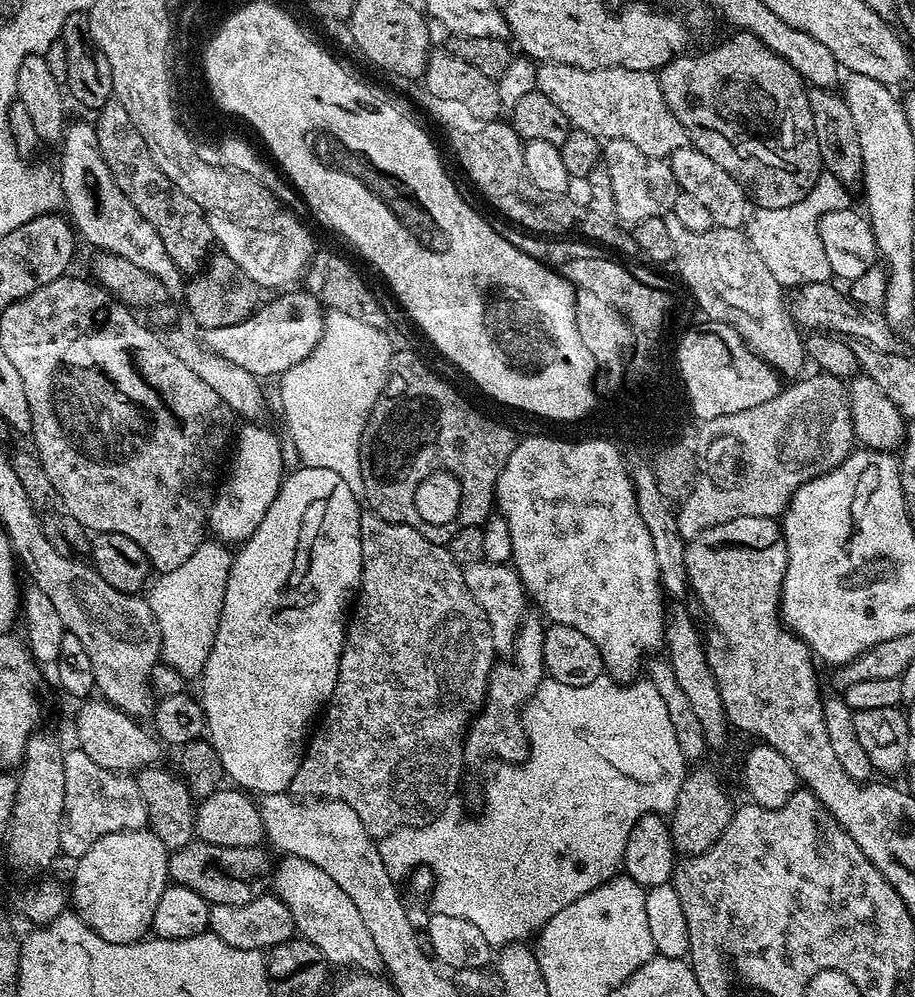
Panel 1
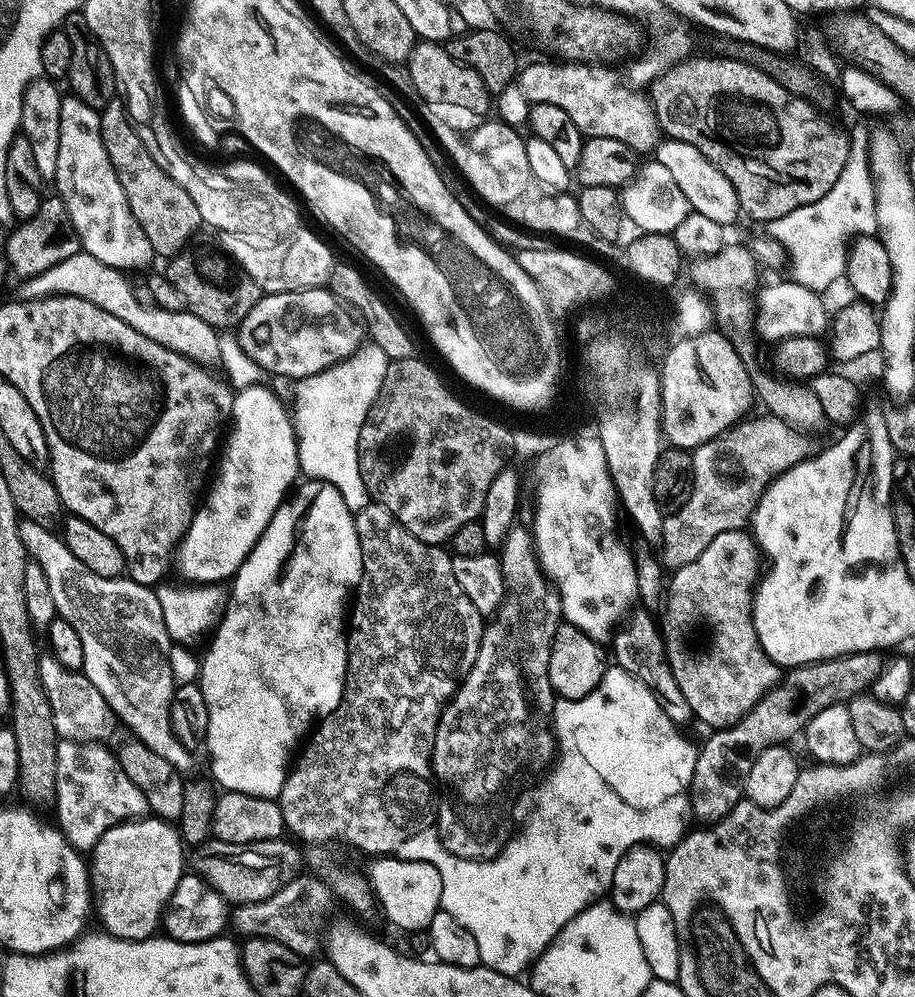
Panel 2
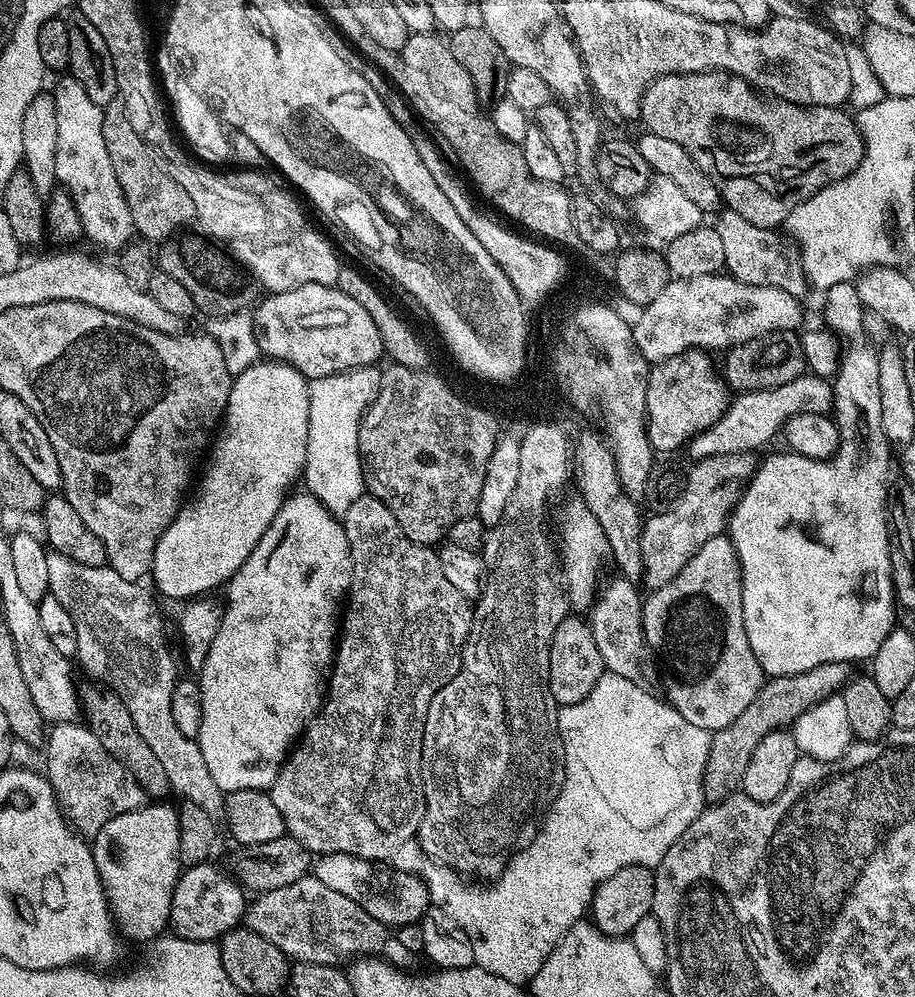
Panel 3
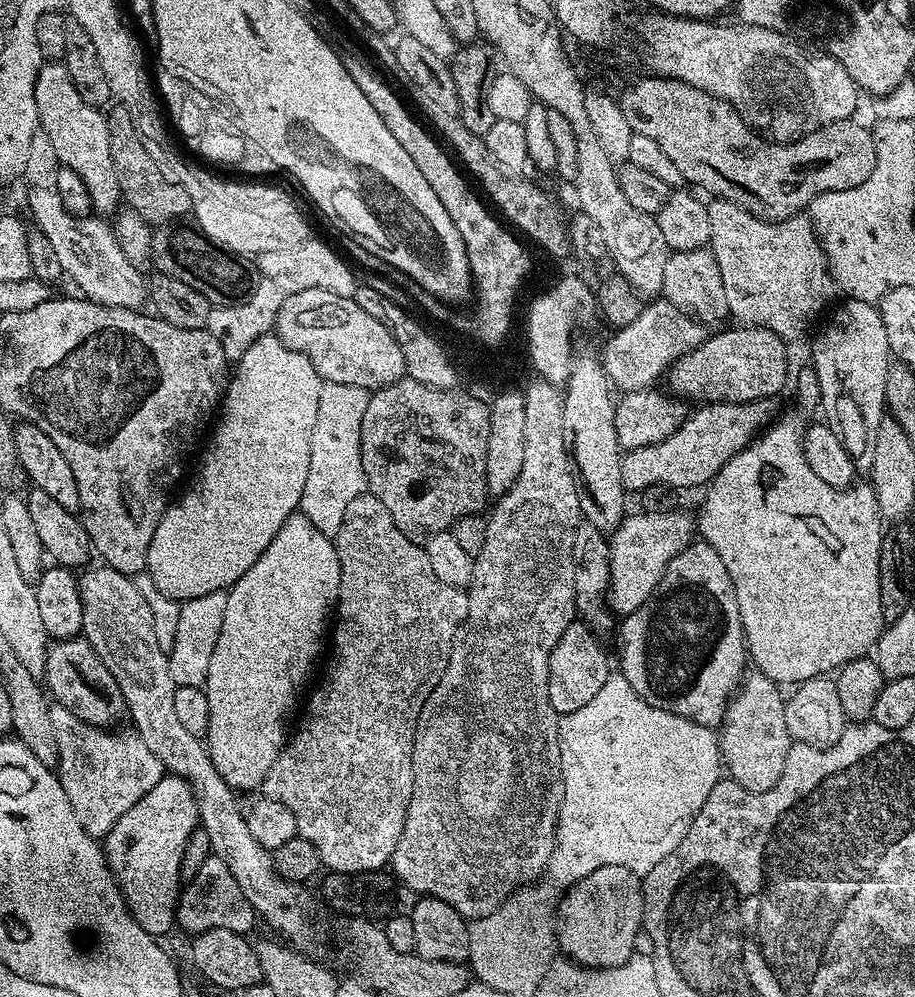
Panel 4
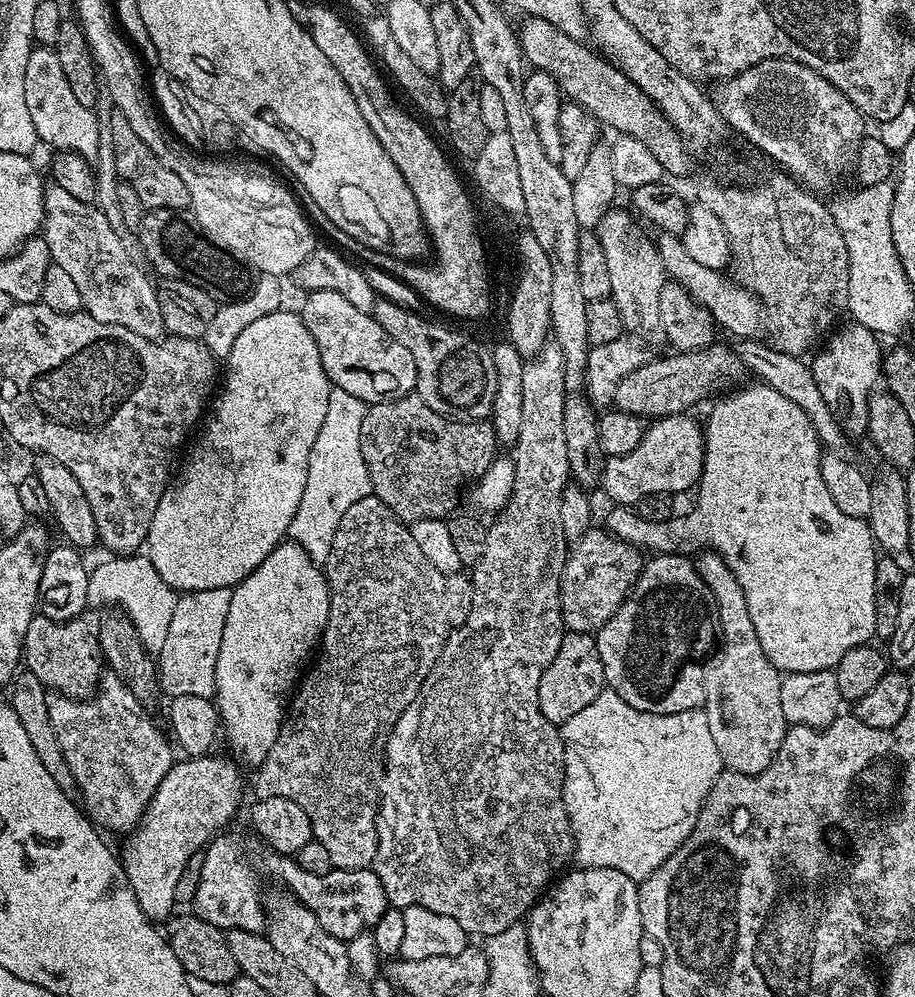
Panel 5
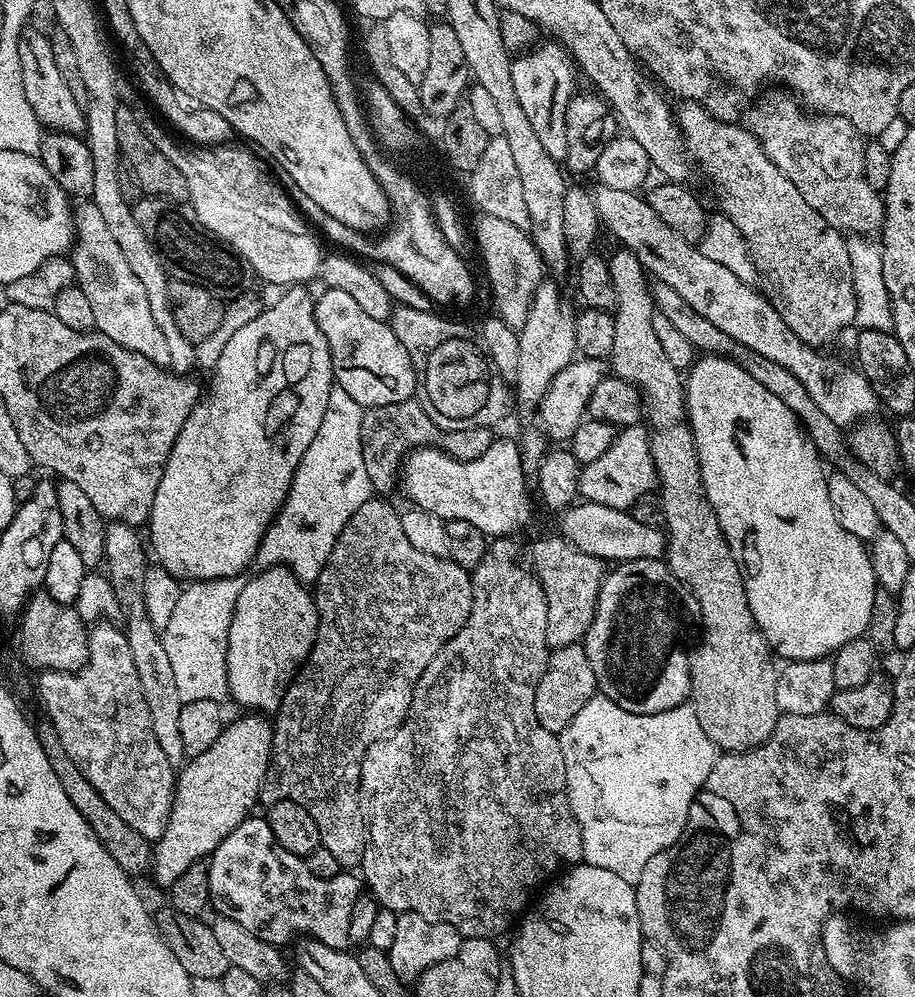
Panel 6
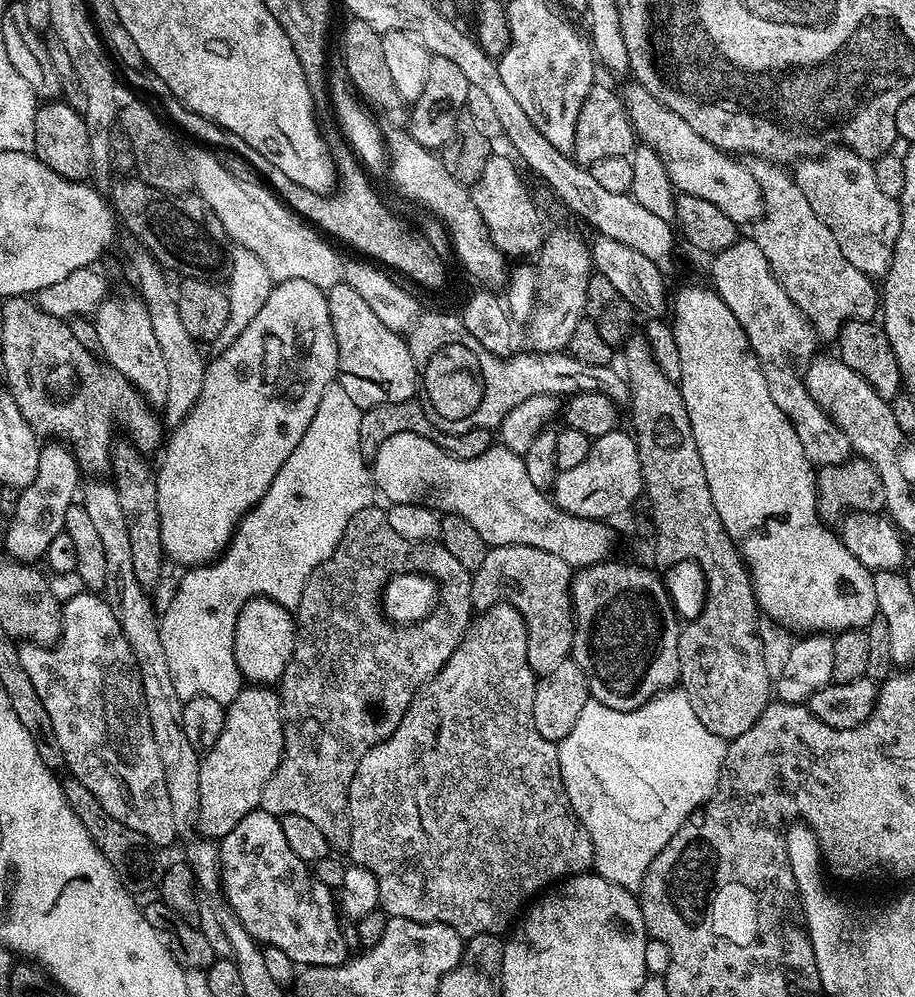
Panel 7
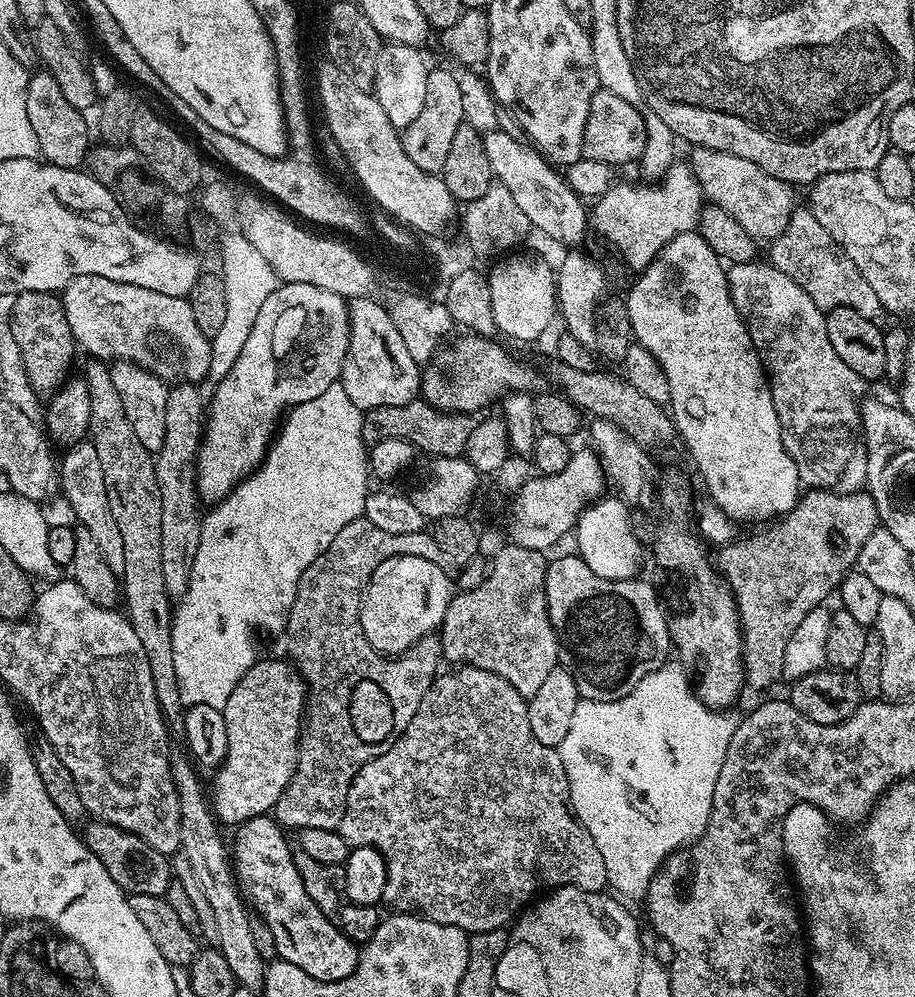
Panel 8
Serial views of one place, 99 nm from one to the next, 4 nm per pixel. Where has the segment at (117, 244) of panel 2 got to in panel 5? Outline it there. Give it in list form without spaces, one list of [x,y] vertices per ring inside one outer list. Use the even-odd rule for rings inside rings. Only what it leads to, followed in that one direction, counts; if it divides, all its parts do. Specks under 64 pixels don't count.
[[[33,47],[30,58],[24,62],[24,85],[26,86],[26,108],[34,122],[34,130],[41,141],[49,140],[53,149],[77,152],[86,159],[95,161],[100,155],[100,124],[96,112],[82,106],[66,82],[66,74],[58,62],[58,54],[51,48]]]

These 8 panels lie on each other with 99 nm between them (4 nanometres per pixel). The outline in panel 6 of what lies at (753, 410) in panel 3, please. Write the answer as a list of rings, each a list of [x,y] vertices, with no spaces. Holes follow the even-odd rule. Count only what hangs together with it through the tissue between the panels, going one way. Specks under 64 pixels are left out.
[[[637,422],[617,433],[602,458],[594,458],[594,462],[581,467],[579,495],[590,503],[628,510],[634,502],[638,502],[638,498],[642,498],[642,494],[653,491],[657,484],[650,436],[645,425]]]

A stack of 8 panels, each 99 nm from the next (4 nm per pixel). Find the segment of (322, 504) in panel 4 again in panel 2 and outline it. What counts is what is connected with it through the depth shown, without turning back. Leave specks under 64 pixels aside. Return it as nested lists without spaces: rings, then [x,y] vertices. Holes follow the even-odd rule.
[[[364,342],[344,360],[294,384],[296,401],[290,408],[294,413],[300,471],[305,477],[330,482],[354,514],[365,511],[370,504],[358,466],[358,434],[382,390],[389,363],[376,344]]]

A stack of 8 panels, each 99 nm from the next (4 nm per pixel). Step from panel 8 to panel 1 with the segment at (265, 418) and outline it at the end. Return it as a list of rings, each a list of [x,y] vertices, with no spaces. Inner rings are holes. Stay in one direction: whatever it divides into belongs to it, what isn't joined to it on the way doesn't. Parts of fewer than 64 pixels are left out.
[[[248,422],[243,426],[245,428],[241,432],[239,429],[234,440],[236,457],[232,460],[232,473],[225,484],[223,481],[219,485],[210,513],[211,535],[213,532],[217,541],[229,546],[239,545],[258,530],[258,522],[266,518],[266,510],[270,510],[270,502],[274,502],[286,475],[284,448],[279,438],[260,422]]]

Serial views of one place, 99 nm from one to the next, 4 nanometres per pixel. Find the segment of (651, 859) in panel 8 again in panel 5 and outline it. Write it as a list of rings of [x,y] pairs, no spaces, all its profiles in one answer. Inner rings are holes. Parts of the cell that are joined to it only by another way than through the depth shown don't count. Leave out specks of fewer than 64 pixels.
[[[605,690],[598,694],[598,698],[594,698],[594,702],[590,702],[590,706],[586,706],[586,710],[578,710],[574,718],[563,724],[560,737],[564,740],[564,811],[574,841],[574,860],[577,860],[575,863],[585,868],[613,868],[626,874],[631,880],[645,880],[654,870],[658,870],[658,866],[662,866],[662,862],[666,862],[673,850],[692,833],[706,794],[722,771],[718,746],[714,746],[714,738],[710,734],[710,726],[703,711],[679,712],[669,716],[639,712],[634,710],[634,706],[622,702],[616,692]]]

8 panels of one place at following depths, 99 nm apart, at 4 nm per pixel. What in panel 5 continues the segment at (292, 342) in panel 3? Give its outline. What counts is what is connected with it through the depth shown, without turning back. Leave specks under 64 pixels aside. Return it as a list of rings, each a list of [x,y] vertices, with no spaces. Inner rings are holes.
[[[322,289],[304,297],[304,325],[310,330],[320,351],[324,373],[335,387],[365,402],[379,402],[408,394],[416,386],[414,358],[375,320],[358,310],[342,294]]]

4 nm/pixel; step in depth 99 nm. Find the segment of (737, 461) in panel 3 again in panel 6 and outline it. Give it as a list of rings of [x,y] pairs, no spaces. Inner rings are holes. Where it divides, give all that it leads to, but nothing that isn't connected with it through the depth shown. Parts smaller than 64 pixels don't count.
[[[556,538],[556,540],[540,540],[533,546],[532,564],[534,575],[546,594],[549,649],[580,644],[596,613],[600,584],[606,575],[605,561],[584,554],[566,540]]]

